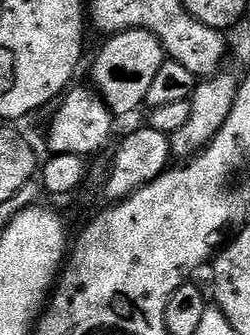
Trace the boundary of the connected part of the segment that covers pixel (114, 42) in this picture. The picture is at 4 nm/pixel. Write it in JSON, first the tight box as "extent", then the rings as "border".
{"extent":[92,29,165,118],"border":[[[129,29],[126,33],[114,33],[109,41],[97,53],[93,61],[92,88],[100,94],[102,101],[113,112],[114,118],[129,117],[137,108],[142,108],[147,99],[147,91],[151,91],[151,83],[155,75],[165,66],[165,49],[157,37],[145,29]]]}

